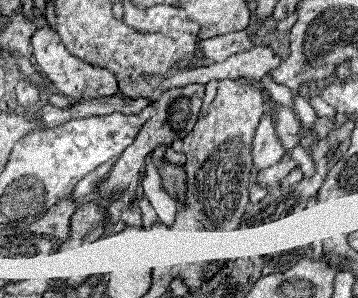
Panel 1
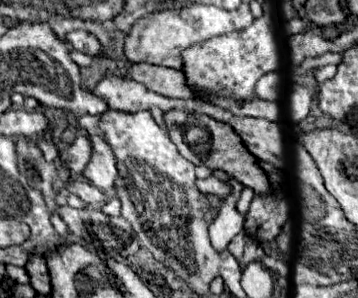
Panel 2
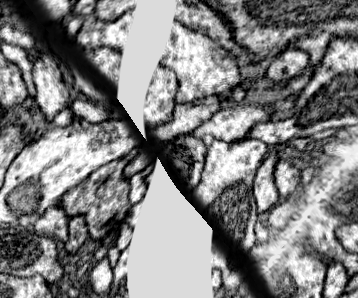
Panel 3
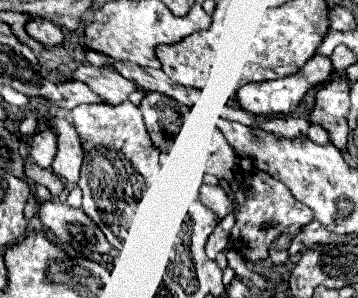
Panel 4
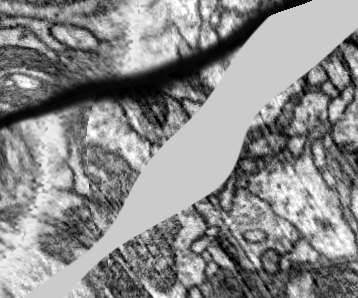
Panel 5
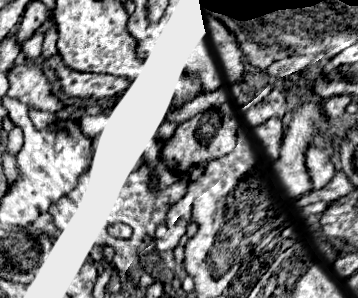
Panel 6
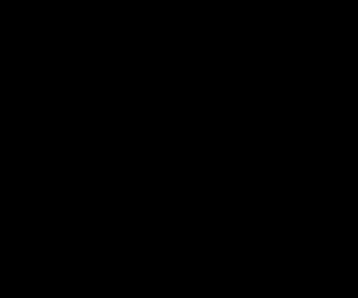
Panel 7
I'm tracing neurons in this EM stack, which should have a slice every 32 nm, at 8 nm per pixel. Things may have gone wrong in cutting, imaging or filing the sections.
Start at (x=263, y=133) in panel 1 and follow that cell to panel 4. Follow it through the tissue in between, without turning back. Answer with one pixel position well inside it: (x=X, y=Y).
(x=67, y=163)

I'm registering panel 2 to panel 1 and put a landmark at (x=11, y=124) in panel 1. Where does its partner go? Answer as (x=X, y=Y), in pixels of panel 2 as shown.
(x=311, y=134)

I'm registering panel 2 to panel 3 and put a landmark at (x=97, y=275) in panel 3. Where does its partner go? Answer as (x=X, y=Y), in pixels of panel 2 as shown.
(x=258, y=281)

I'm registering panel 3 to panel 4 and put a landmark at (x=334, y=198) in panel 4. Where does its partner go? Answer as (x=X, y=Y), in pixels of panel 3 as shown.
(x=40, y=185)

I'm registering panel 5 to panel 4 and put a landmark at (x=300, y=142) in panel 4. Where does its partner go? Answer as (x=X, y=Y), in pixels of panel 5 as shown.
(x=283, y=158)

